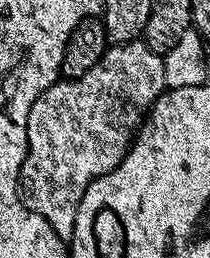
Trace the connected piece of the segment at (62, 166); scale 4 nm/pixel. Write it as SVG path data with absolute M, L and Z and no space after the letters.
M143 39L111 45L97 64L85 71L85 75L54 81L29 111L27 154L19 172L21 193L27 208L44 217L59 237L70 239L77 219L77 207L81 207L85 191L96 177L113 171L123 162L151 104L166 89L162 56L154 53Z

